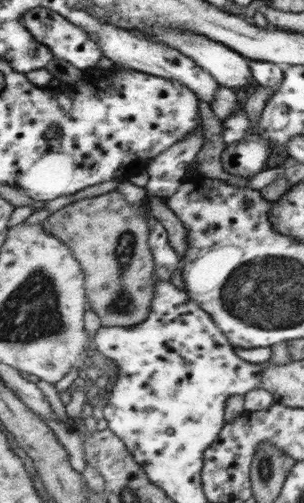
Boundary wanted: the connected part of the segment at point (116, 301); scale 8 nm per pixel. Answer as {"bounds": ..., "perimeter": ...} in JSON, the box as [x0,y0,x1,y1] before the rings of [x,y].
{"bounds":[39,189,157,327],"perimeter":[[[117,189],[94,198],[85,198],[76,201],[71,205],[62,207],[61,209],[52,212],[51,215],[47,217],[45,221],[39,223],[39,225],[44,227],[44,231],[46,231],[47,234],[53,234],[68,244],[71,251],[74,253],[75,259],[82,264],[82,270],[86,272],[87,297],[91,299],[91,309],[93,309],[93,311],[95,311],[95,313],[99,316],[102,327],[133,327],[133,325],[139,325],[139,323],[146,321],[147,317],[150,315],[151,303],[155,298],[155,281],[157,276],[155,273],[155,259],[154,255],[151,254],[151,247],[149,244],[151,228],[149,227],[144,205],[137,206],[137,208],[133,207],[133,204],[125,200],[125,198],[123,198],[123,194],[121,194],[119,189]]]}

